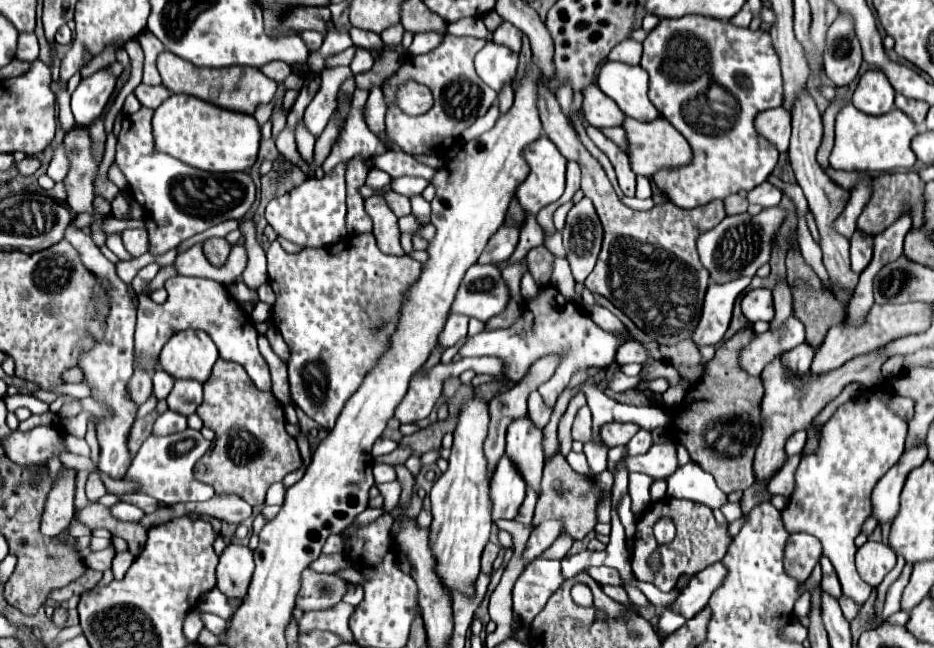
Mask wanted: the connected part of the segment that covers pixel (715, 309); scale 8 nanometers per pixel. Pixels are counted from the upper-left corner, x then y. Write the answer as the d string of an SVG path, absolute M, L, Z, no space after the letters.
M747 276L723 284L715 284L715 282L709 284L703 304L703 314L697 324L697 332L693 334L695 344L703 346L703 344L717 344L723 340L733 316L733 304L749 284L751 278Z

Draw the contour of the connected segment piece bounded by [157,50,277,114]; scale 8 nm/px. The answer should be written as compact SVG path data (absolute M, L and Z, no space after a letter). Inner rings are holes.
M161 52L157 58L157 68L163 78L163 86L167 86L173 94L189 94L203 98L205 102L211 102L215 106L253 114L255 108L263 102L269 102L275 94L277 82L269 80L261 70L249 68L249 66L229 66L229 68L199 68L191 62L177 58L173 52Z

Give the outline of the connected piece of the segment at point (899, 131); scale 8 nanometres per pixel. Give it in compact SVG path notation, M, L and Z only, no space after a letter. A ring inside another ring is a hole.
M853 104L845 106L837 114L835 122L835 146L829 156L829 164L835 170L857 170L857 172L893 172L899 168L911 168L915 154L911 150L911 138L917 134L915 122L901 110L893 108L881 116L861 114Z

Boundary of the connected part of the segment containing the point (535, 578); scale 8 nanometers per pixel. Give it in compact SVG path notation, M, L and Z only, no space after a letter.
M537 558L525 566L523 574L513 586L513 610L521 616L525 626L529 626L531 620L543 610L561 582L563 578L559 560Z

